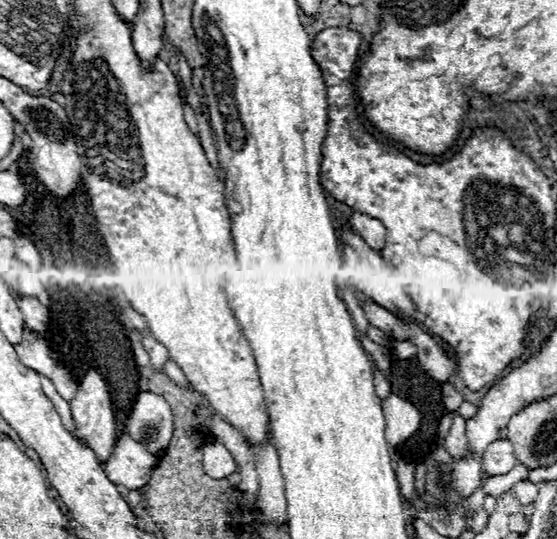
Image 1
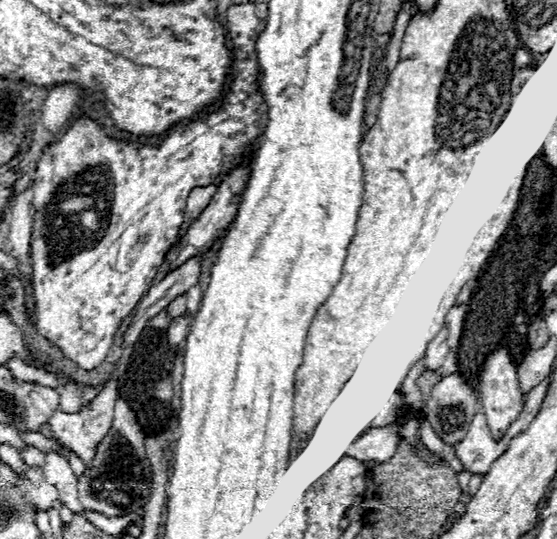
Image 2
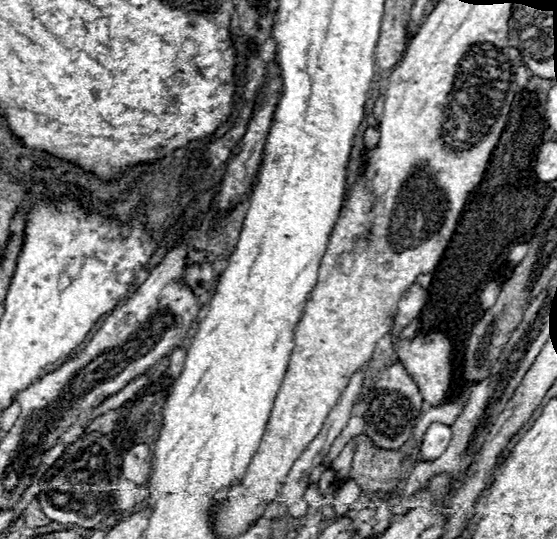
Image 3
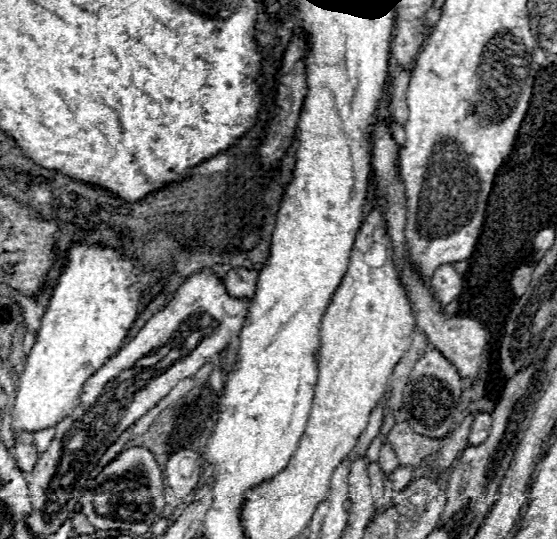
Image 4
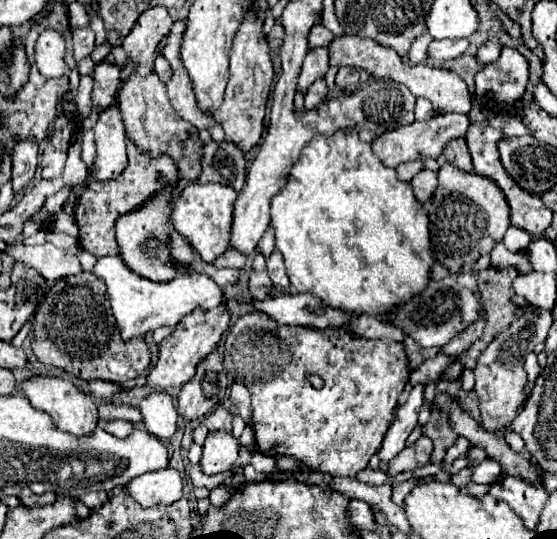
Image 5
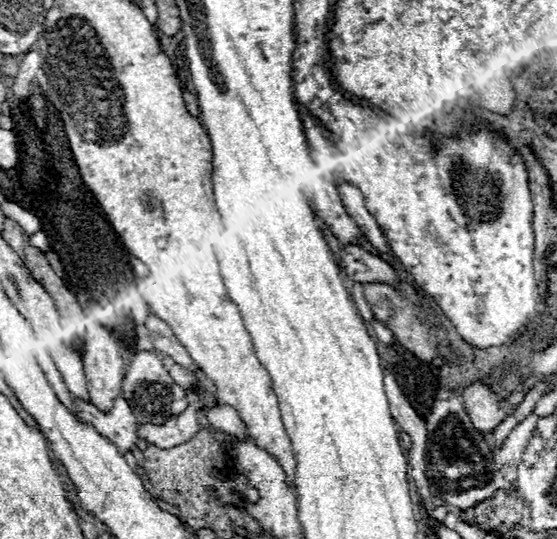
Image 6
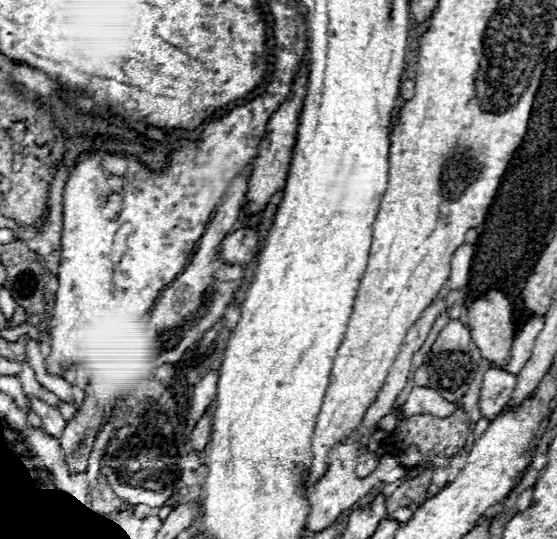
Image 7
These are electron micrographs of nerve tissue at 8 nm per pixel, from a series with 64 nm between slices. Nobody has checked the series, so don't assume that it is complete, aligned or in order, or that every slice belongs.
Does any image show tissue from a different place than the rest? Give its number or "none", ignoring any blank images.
5

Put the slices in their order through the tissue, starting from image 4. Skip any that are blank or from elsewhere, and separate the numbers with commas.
4, 3, 7, 6, 2, 1

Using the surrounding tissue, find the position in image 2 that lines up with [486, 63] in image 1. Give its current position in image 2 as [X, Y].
[87, 35]

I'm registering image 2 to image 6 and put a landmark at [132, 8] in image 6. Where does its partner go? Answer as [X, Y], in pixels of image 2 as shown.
[423, 10]

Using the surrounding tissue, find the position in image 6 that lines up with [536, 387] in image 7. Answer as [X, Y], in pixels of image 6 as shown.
[68, 422]

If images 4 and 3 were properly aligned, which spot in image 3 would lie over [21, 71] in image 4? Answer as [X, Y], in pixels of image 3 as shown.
[2, 56]

